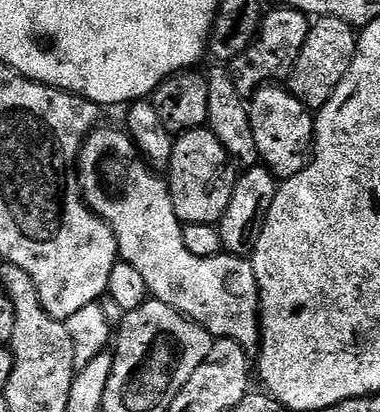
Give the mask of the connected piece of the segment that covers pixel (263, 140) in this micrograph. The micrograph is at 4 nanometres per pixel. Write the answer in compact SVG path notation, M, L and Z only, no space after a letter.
M268 86L257 90L250 97L249 107L253 139L257 141L262 167L271 169L271 173L280 181L301 174L311 158L315 142L315 116L312 109L305 107L283 86Z

